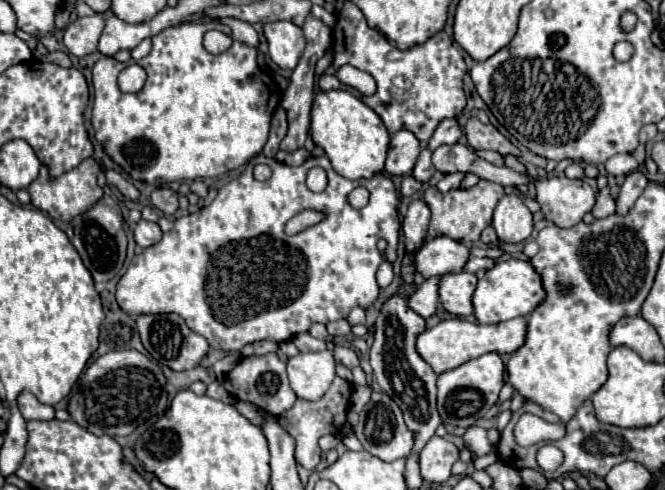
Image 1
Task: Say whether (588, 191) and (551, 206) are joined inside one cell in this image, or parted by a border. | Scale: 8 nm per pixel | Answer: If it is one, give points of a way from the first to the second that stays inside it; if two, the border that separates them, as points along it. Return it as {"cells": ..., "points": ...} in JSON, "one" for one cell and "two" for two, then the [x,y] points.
{"cells":"one","points":[[571,202],[558,197]]}

